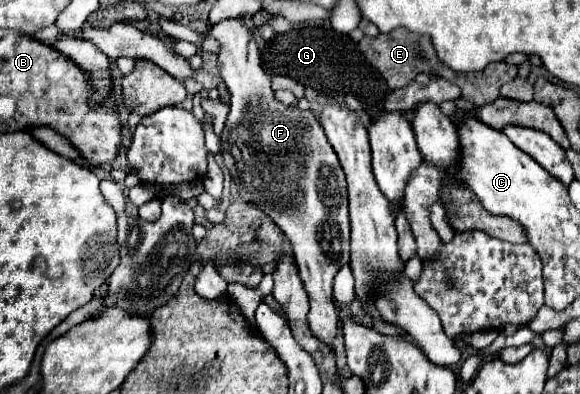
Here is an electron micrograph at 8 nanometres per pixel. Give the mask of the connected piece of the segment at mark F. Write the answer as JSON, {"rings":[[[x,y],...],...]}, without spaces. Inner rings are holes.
{"rings":[[[164,16],[158,18],[158,24],[168,36],[178,38],[178,40],[188,40],[188,42],[197,44],[197,36],[202,36],[202,38],[212,36],[220,42],[222,50],[218,54],[218,66],[220,66],[220,76],[226,82],[228,92],[230,92],[230,114],[228,114],[224,132],[220,136],[224,164],[230,170],[240,190],[242,200],[252,202],[254,206],[260,206],[260,210],[270,214],[270,218],[274,218],[274,222],[282,228],[282,232],[290,240],[298,270],[300,270],[300,278],[310,296],[310,312],[308,312],[310,332],[318,342],[322,342],[328,348],[334,348],[334,342],[338,336],[338,316],[336,316],[334,302],[332,302],[332,280],[336,272],[350,260],[350,218],[348,218],[348,196],[346,196],[344,172],[320,122],[308,110],[298,110],[296,104],[284,106],[274,98],[274,92],[270,88],[270,76],[262,70],[258,46],[250,32],[252,16],[224,20],[203,34],[198,34],[186,26],[180,26],[174,20],[164,18]]]}

